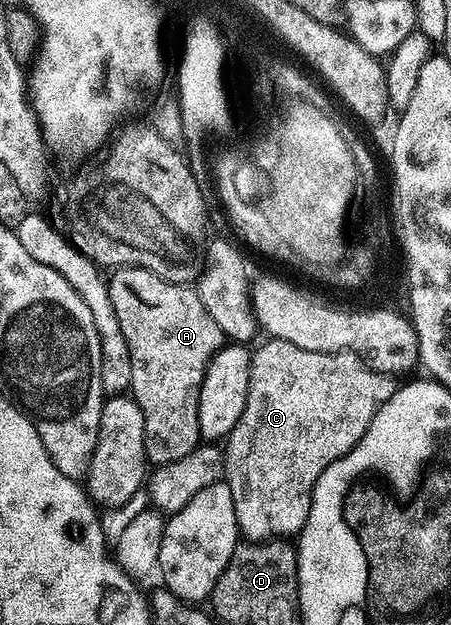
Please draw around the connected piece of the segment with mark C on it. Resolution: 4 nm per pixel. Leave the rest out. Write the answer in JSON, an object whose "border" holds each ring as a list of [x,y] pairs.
{"border":[[[286,340],[264,341],[252,353],[253,361],[249,367],[249,385],[247,386],[247,402],[243,406],[243,414],[239,414],[239,422],[235,422],[235,430],[224,441],[223,455],[225,457],[225,470],[223,479],[231,486],[231,498],[235,501],[235,518],[237,519],[237,531],[246,541],[260,542],[263,540],[276,540],[278,538],[293,538],[300,533],[302,526],[307,522],[307,514],[311,510],[313,501],[313,487],[319,482],[323,470],[331,466],[339,458],[343,458],[363,438],[367,426],[375,418],[375,414],[391,397],[397,393],[399,384],[394,377],[377,372],[369,368],[353,352],[344,350],[339,352],[316,352],[315,350],[303,350],[299,346],[291,346]]]}

